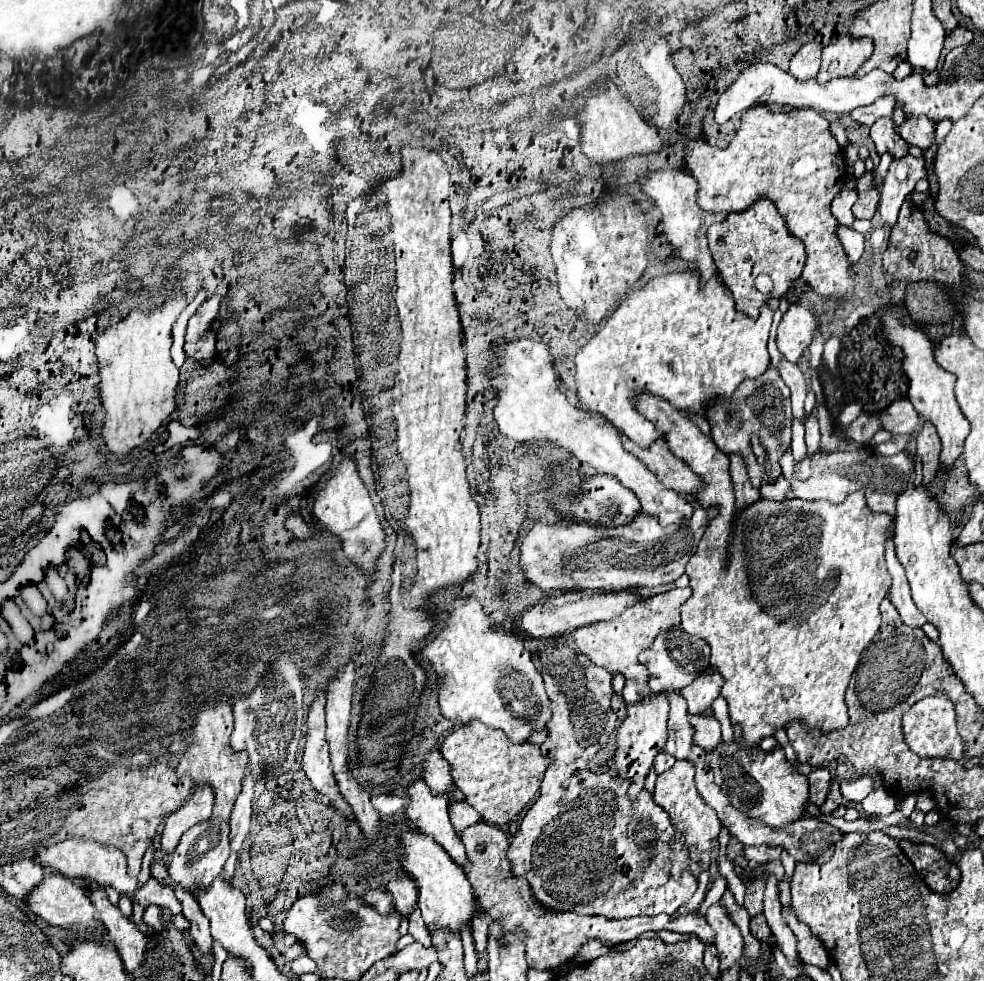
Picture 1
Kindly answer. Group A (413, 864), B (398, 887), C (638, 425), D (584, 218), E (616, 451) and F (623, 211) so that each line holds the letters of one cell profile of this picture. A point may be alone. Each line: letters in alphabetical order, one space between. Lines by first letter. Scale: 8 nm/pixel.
A
B
C
D F
E

